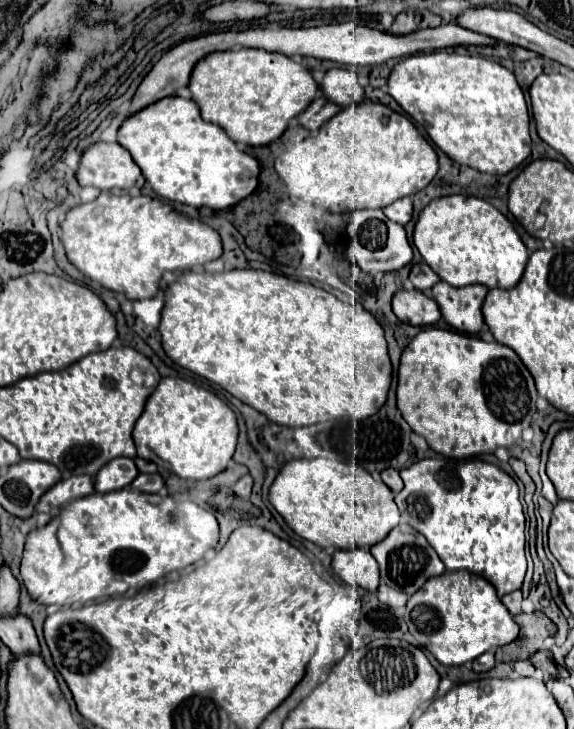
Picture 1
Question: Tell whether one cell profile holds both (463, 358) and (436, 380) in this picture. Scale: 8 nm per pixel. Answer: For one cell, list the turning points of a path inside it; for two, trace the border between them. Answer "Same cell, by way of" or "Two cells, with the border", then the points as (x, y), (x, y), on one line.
Same cell, by way of (444, 380)

